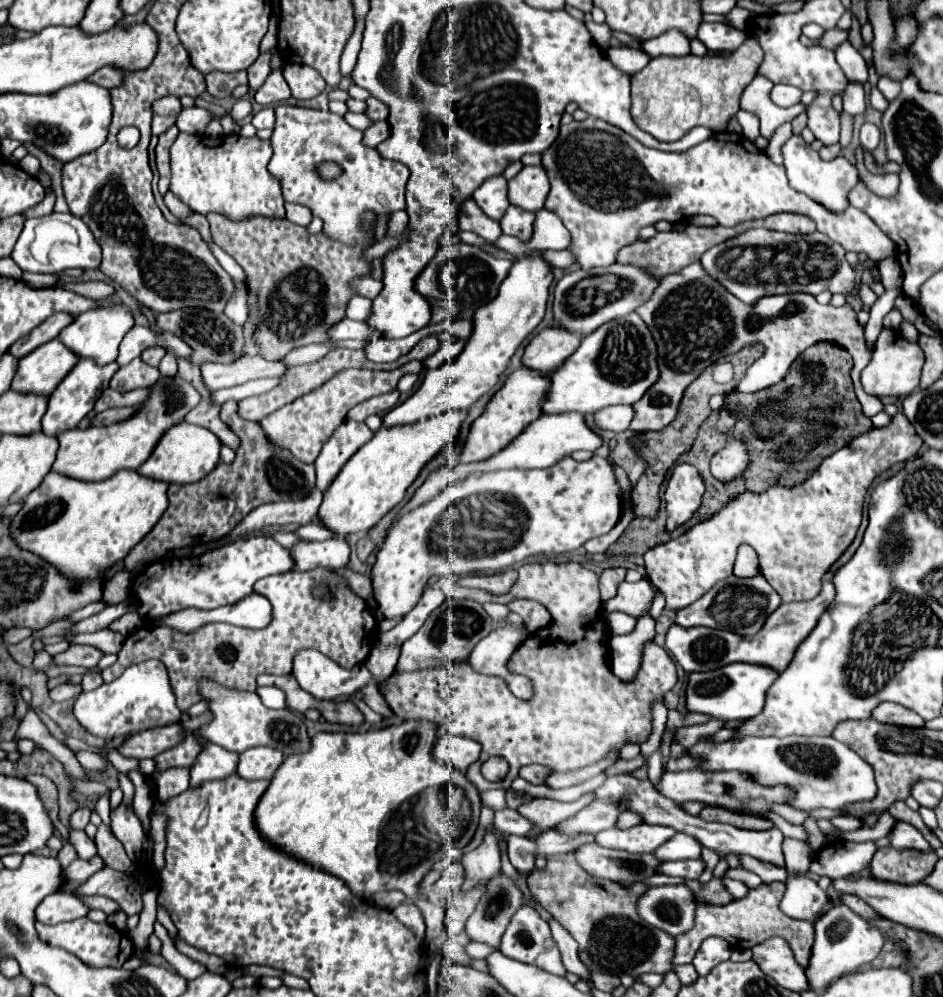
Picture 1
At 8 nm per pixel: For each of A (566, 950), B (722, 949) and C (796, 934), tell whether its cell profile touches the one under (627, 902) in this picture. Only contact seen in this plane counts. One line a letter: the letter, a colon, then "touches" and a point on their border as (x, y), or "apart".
A: touches (575, 941)
B: touches (695, 969)
C: touches (674, 955)

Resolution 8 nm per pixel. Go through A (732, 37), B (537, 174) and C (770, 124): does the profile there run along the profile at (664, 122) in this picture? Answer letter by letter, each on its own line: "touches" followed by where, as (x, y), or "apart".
A: touches (740, 45)
B: apart
C: touches (744, 89)

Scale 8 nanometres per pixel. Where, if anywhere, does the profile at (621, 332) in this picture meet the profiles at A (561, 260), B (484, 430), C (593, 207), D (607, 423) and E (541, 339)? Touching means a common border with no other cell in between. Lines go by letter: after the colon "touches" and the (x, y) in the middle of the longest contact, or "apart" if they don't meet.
A: apart
B: touches (544, 395)
C: apart
D: touches (612, 405)
E: touches (567, 357)

